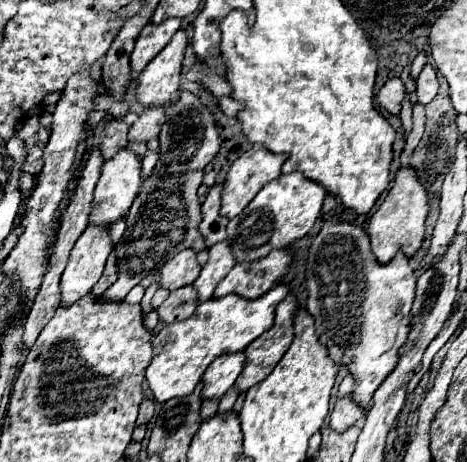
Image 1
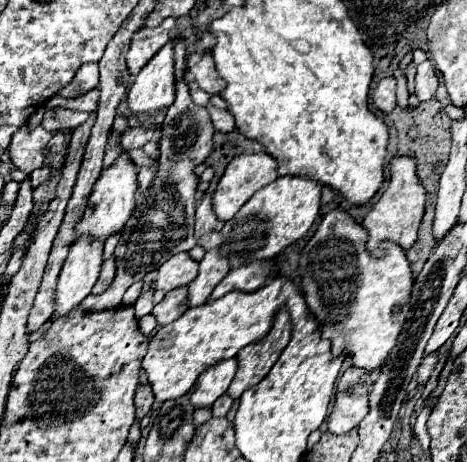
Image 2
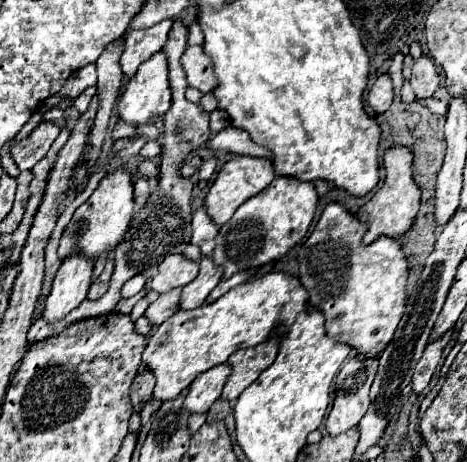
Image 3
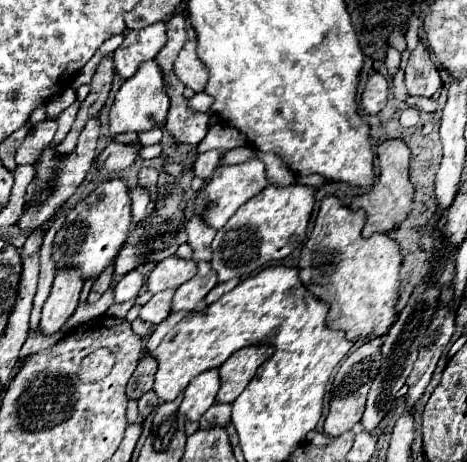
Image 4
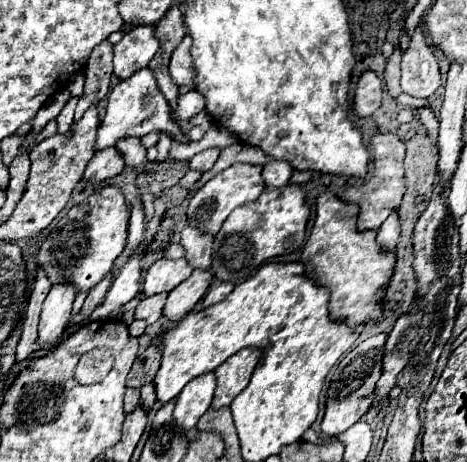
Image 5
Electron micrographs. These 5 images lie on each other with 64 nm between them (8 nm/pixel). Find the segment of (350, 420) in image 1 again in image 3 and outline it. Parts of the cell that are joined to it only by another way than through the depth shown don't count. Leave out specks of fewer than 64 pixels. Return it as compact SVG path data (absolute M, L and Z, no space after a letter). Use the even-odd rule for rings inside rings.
M352 356L336 376L336 398L326 418L328 434L336 436L356 428L370 404L368 390L376 376L378 360L360 360Z

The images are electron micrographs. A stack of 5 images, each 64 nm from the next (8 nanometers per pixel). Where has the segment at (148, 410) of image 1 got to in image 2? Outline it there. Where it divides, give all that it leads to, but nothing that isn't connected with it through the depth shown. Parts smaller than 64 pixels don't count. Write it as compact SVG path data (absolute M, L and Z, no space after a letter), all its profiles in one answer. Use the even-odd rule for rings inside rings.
M138 384L136 396L134 396L134 404L136 404L136 418L142 418L152 408L154 396L152 396L150 384Z

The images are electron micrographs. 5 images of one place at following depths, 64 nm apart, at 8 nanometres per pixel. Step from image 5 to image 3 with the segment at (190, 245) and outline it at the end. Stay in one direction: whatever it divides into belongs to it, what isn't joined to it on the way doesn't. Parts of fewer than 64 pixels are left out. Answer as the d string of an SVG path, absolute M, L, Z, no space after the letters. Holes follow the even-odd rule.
M200 206L192 216L192 244L196 244L202 250L202 256L212 256L214 238L218 234L218 226L208 218L206 210Z

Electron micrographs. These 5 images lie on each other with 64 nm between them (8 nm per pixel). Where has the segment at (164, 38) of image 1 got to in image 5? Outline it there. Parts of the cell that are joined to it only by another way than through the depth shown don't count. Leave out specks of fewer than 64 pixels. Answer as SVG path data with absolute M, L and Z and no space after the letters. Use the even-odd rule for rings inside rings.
M154 26L132 28L114 46L114 74L120 80L128 80L134 72L146 68L158 52L158 40L152 32Z

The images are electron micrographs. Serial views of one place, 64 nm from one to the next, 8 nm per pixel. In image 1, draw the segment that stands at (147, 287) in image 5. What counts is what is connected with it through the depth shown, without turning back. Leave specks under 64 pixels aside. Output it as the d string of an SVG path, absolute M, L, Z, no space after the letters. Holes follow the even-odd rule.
M182 250L172 260L168 260L160 272L160 286L166 290L176 290L180 286L192 284L200 274L200 264L196 262L194 250Z

